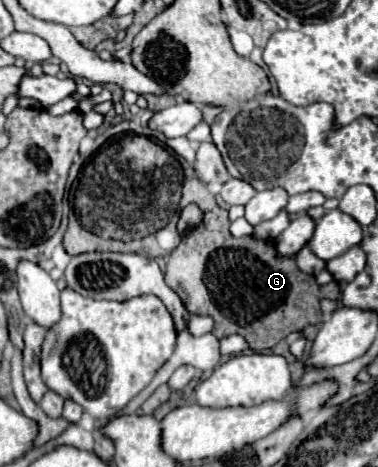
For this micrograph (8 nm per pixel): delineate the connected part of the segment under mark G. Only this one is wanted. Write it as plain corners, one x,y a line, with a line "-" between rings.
212,209
204,213
202,223
196,227
188,229
182,235
180,245
170,253
170,261
166,267
166,285
174,291
180,293
186,309
196,315
210,315
214,317
214,335
218,339
238,333
242,335
254,351
270,349
276,343
282,341
282,331
284,337
296,331
304,331
308,325
318,325
322,321
322,311
320,311
320,301
322,299
338,299
340,297
340,285
336,281
328,285
316,283
312,275
304,273
304,299
302,299
302,271
296,267
294,257
280,257
276,255
274,247
270,241
258,241
254,237
232,237
230,231
230,221
228,221
228,211
226,209

